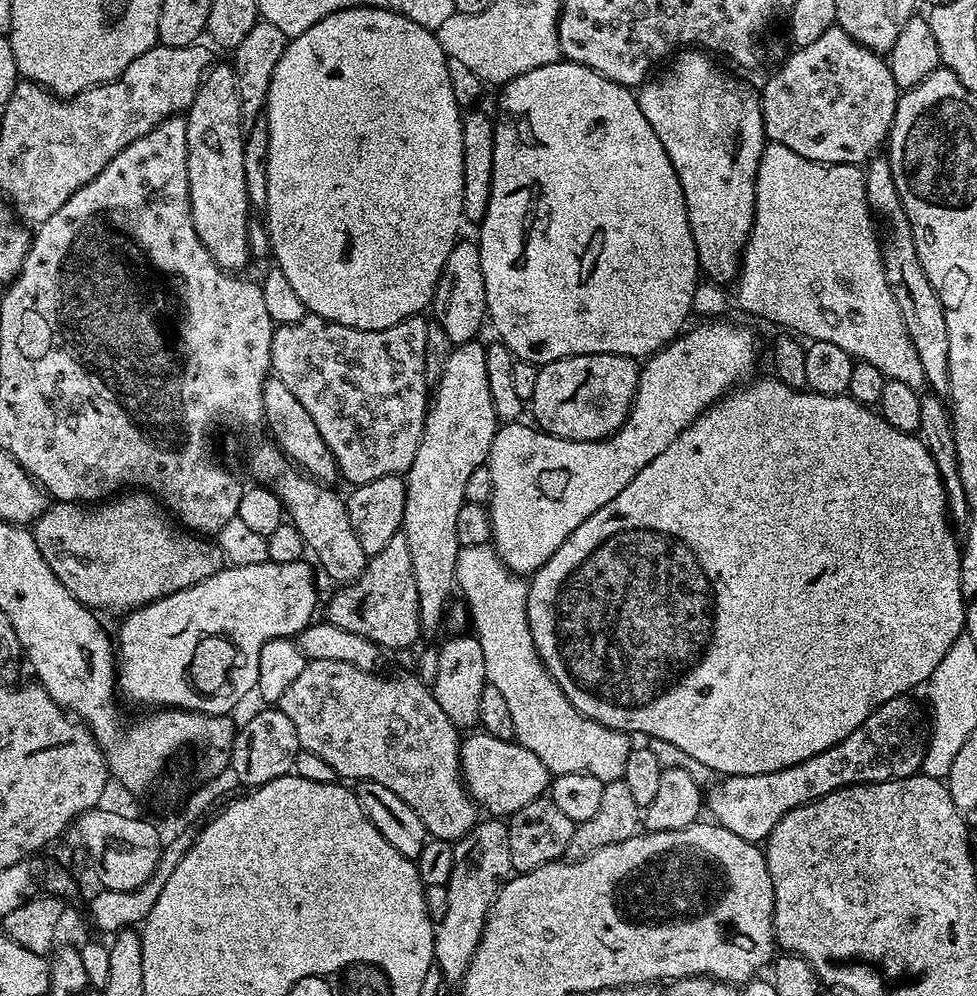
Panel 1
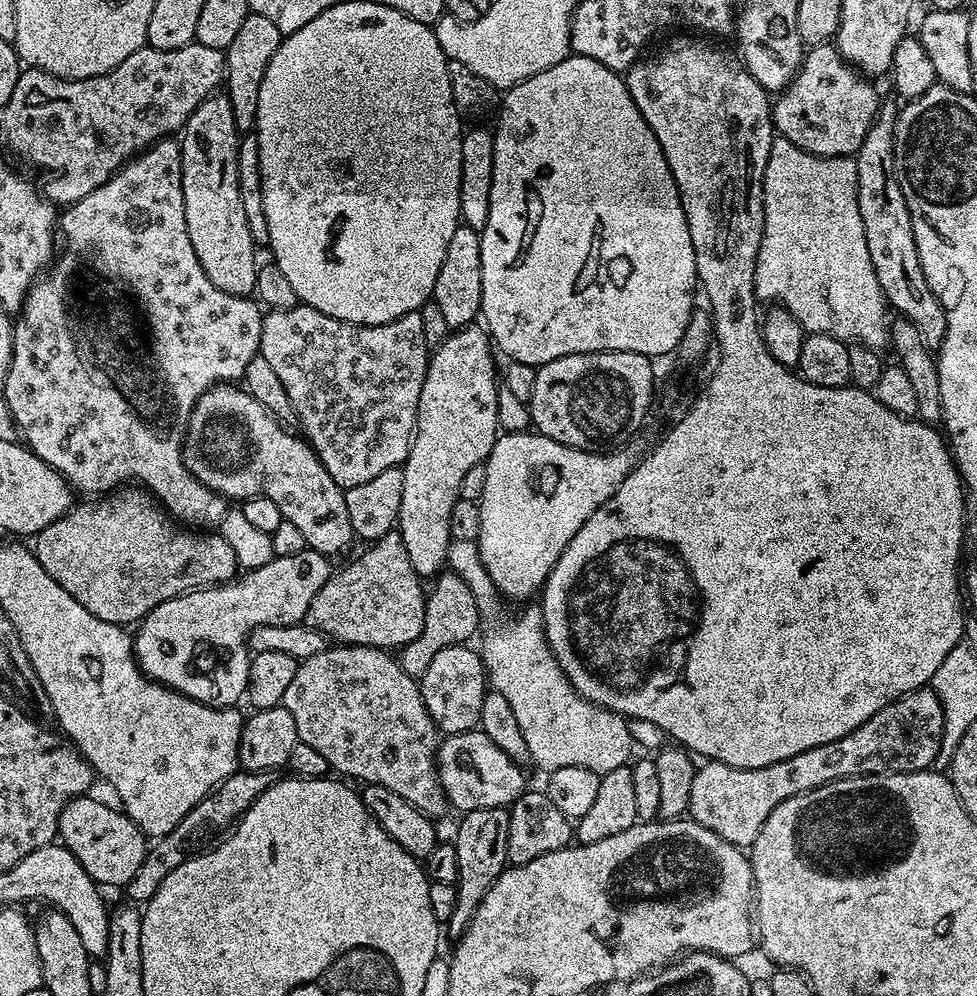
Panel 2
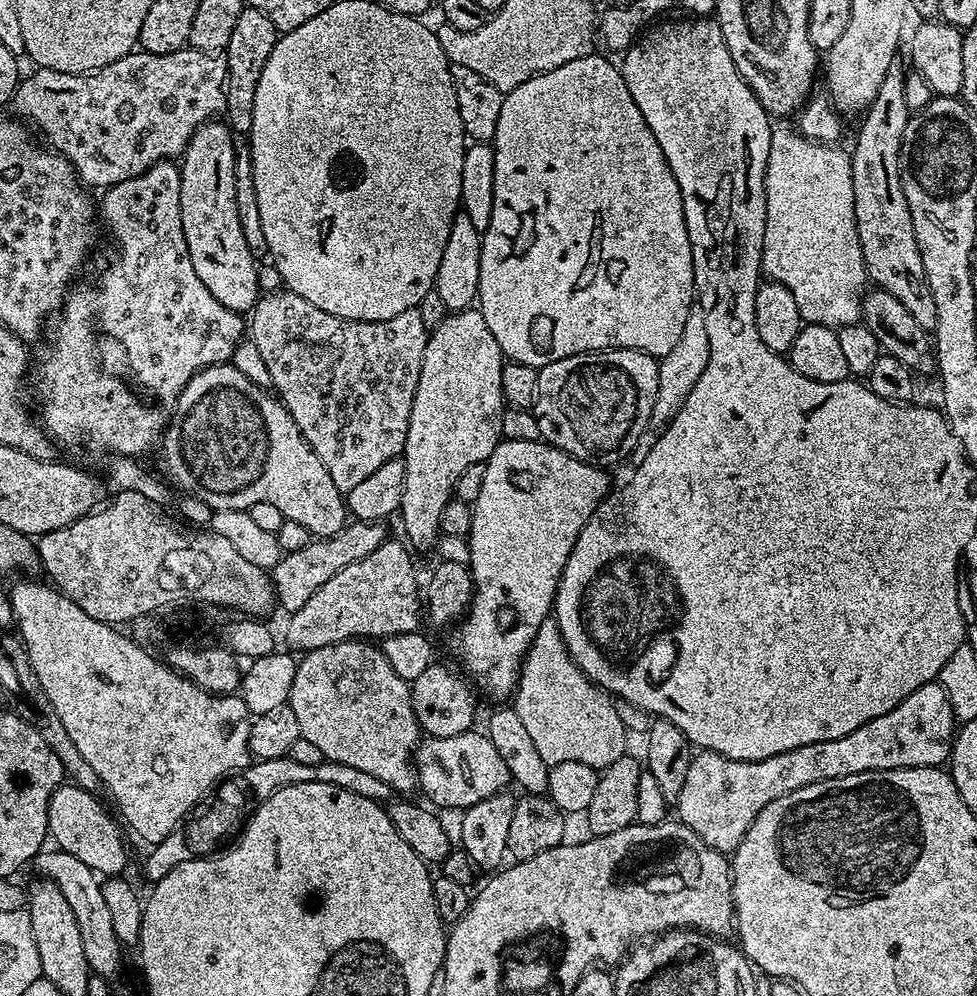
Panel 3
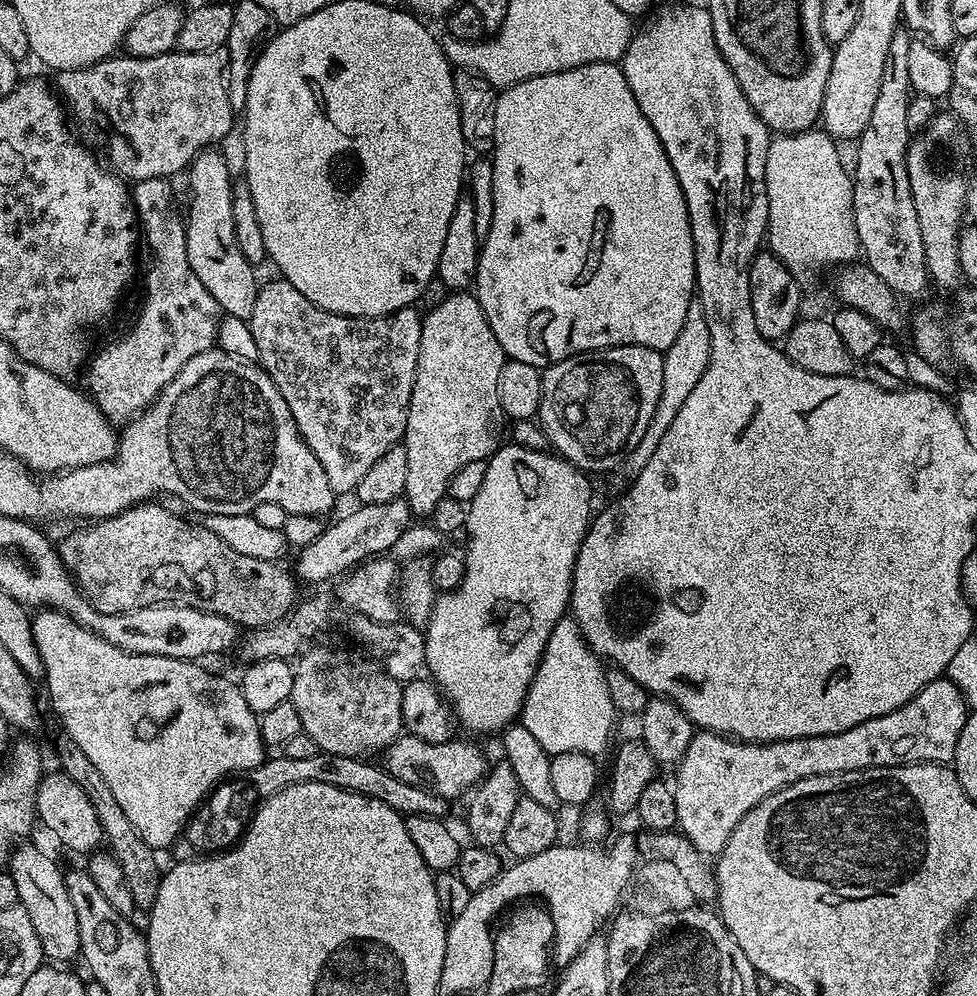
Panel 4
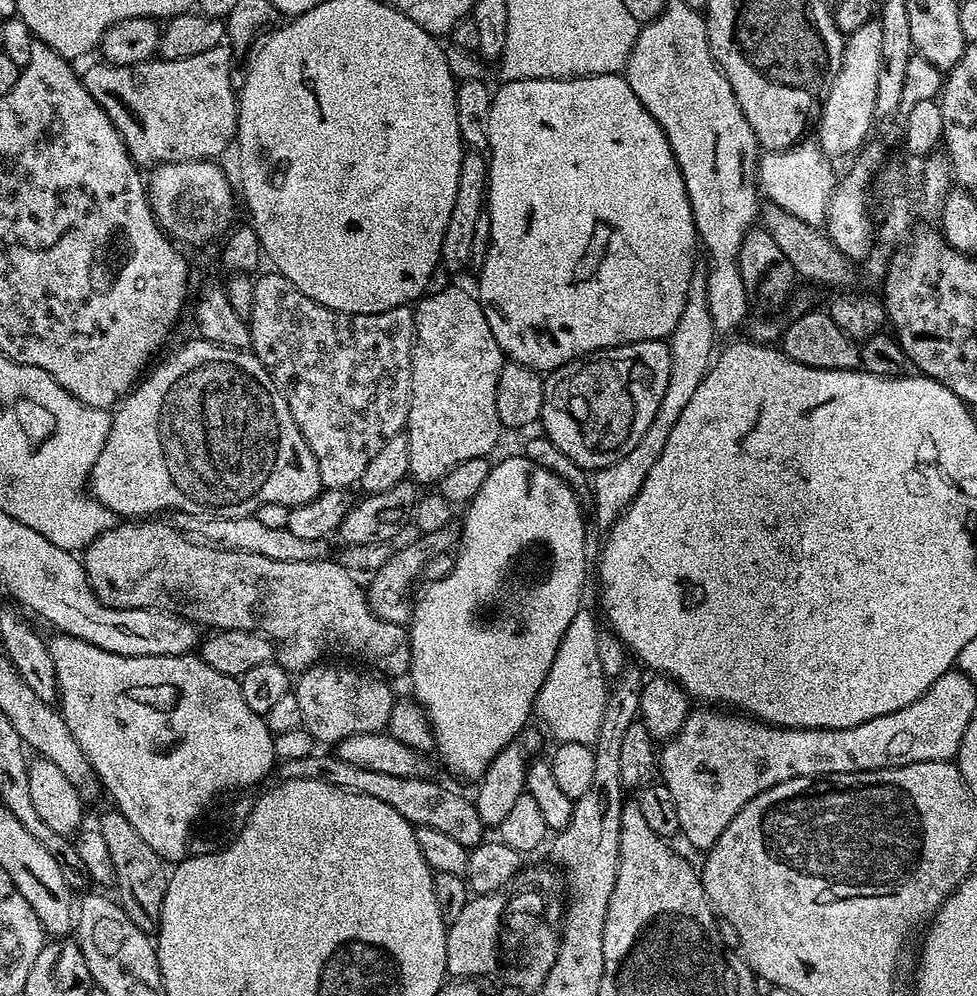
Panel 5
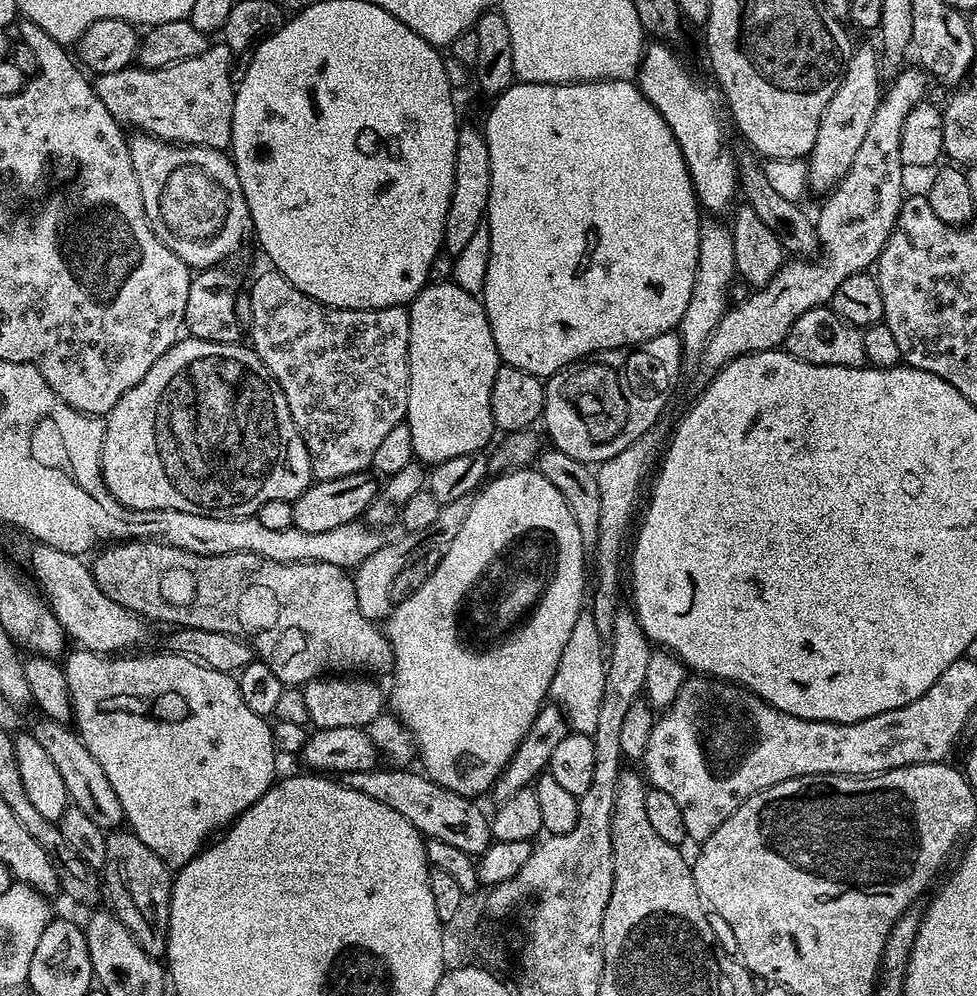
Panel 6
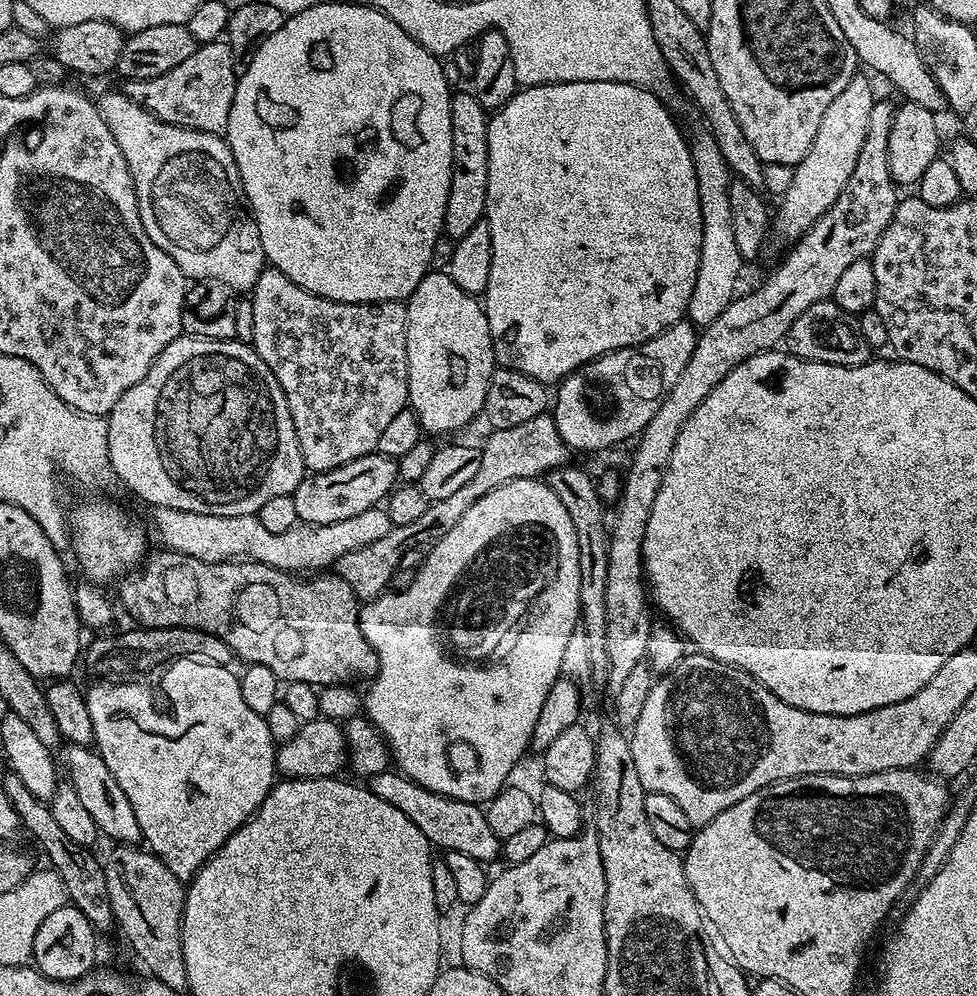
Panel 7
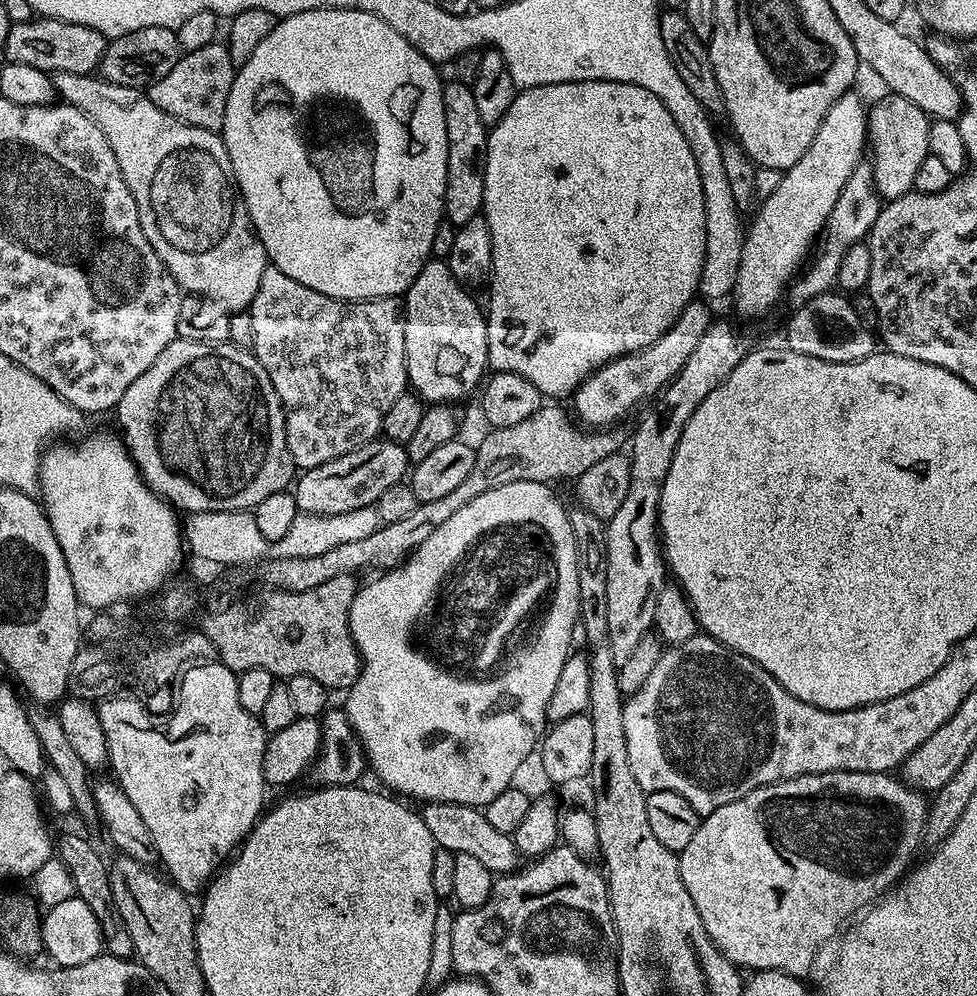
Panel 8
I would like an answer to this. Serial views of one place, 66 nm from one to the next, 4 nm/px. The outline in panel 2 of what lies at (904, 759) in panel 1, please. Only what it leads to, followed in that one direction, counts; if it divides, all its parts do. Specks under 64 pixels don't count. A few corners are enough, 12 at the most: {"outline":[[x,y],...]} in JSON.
{"outline":[[907,692],[761,768],[697,767],[688,812],[751,849],[786,798],[936,763],[944,707]]}

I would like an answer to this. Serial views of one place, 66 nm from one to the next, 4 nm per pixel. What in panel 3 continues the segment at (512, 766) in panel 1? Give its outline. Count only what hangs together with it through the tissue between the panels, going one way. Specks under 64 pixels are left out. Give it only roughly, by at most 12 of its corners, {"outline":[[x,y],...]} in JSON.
{"outline":[[487,734],[421,739],[416,783],[437,809],[509,787]]}

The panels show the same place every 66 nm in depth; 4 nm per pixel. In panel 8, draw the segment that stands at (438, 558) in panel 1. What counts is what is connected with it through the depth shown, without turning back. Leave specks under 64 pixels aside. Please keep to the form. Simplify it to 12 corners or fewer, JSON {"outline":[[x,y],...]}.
{"outline":[[445,261],[403,297],[408,382],[448,406],[489,371],[488,322]]}

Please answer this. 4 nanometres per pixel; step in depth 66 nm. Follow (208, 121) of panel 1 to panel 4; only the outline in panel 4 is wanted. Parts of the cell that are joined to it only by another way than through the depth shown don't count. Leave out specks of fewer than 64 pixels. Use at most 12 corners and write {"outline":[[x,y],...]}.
{"outline":[[217,149],[192,160],[187,262],[221,311],[247,321],[259,279]]}

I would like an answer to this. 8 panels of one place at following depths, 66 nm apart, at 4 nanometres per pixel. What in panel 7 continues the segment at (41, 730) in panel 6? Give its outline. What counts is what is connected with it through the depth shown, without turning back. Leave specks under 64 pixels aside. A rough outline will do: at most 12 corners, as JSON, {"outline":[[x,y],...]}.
{"outline":[[68,744],[67,783],[117,845],[139,845],[134,806],[95,747]]}

